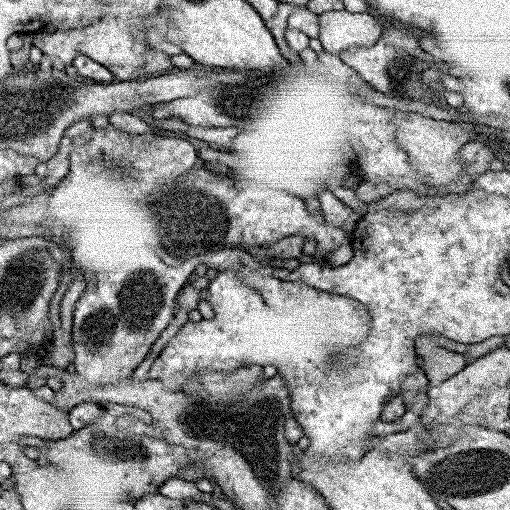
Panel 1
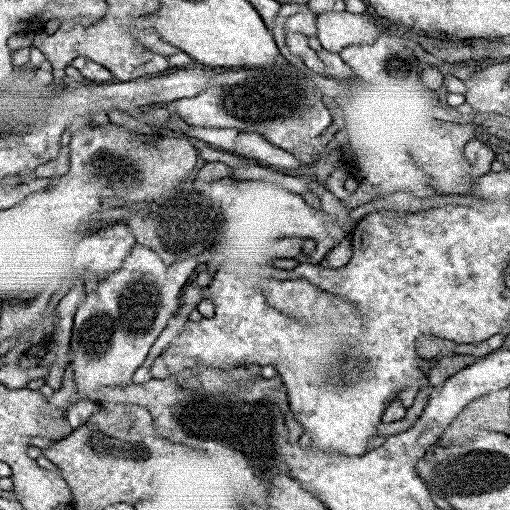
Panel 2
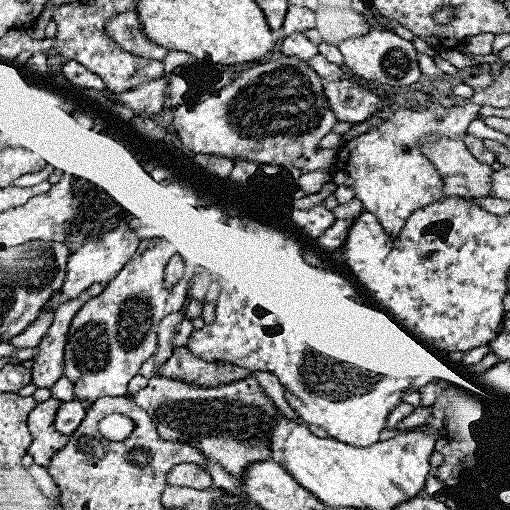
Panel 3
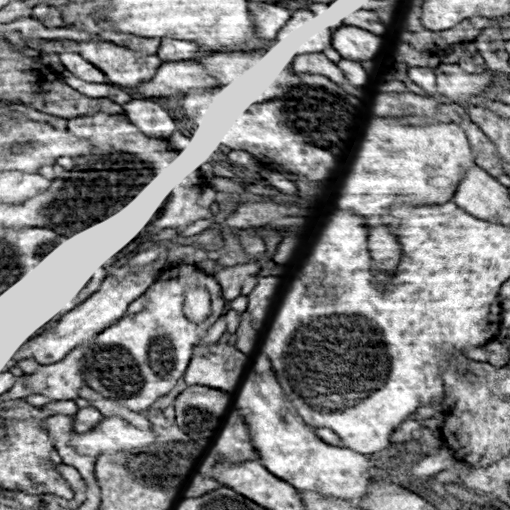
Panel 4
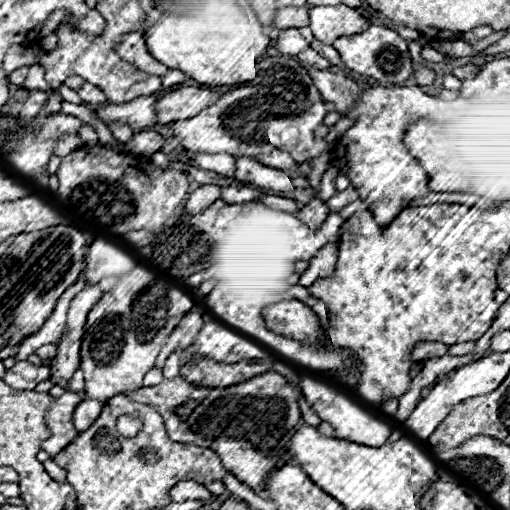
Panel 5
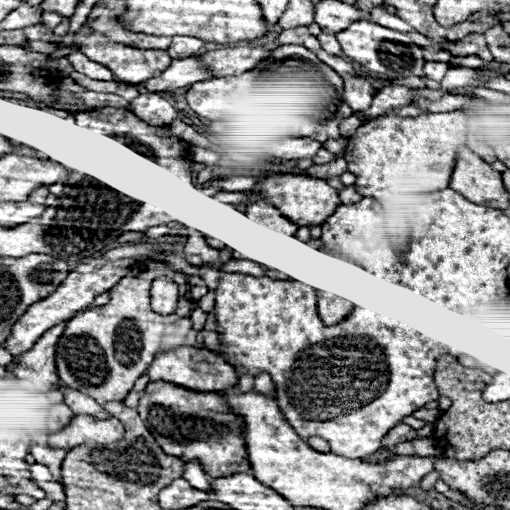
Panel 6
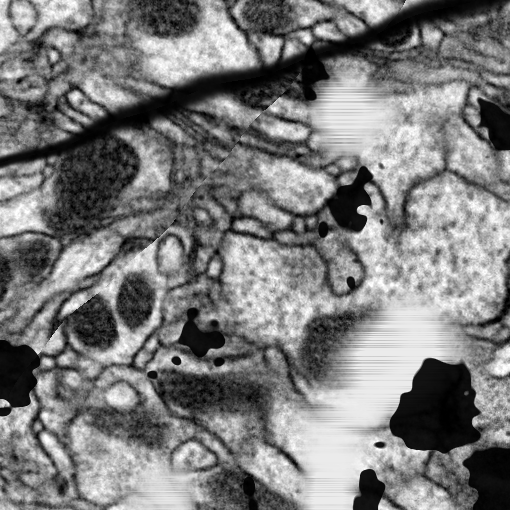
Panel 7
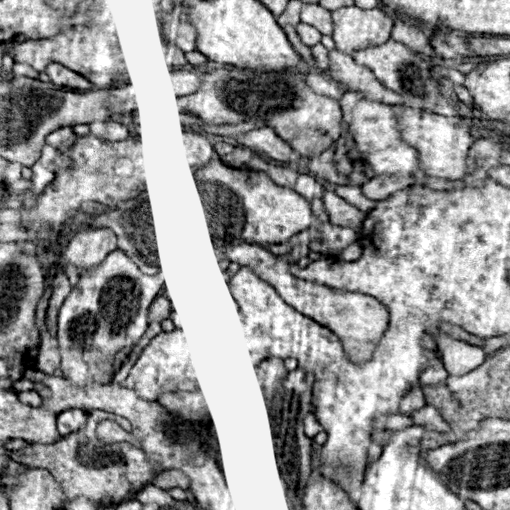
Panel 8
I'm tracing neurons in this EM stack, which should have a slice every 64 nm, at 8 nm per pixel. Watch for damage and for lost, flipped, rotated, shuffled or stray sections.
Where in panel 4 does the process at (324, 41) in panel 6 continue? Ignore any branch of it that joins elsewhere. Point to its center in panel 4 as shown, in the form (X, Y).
(354, 72)

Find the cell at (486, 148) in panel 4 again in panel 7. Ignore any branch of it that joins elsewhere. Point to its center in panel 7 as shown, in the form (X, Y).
(473, 117)

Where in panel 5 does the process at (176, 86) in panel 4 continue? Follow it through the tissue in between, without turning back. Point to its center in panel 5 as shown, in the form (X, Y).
(140, 113)

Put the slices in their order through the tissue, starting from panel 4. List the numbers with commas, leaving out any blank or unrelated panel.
4, 6, 7, 3, 5, 2, 1, 8

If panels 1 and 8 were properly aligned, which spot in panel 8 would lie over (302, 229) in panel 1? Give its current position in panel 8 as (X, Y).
(308, 227)

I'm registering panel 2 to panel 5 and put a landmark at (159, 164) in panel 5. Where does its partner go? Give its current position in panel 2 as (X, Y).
(168, 139)

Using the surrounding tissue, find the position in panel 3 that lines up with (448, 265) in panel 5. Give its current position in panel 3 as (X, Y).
(458, 267)

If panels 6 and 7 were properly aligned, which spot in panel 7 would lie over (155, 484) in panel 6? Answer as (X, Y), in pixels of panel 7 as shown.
(167, 446)

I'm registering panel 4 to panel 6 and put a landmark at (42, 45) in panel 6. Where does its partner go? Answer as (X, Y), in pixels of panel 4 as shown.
(33, 40)

